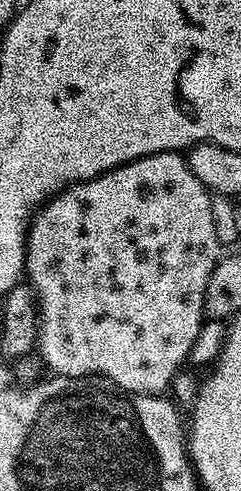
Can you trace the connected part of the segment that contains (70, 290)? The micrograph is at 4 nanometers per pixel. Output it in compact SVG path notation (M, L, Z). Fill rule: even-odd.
M155 152L151 156L143 156L128 164L114 168L112 172L103 172L91 180L83 180L72 184L52 196L42 208L27 230L27 262L25 276L35 290L35 299L39 301L39 339L37 352L57 376L74 376L76 378L99 378L104 376L112 380L116 389L124 392L136 392L142 396L158 396L166 393L179 363L190 354L199 340L199 331L205 321L205 286L209 286L209 278L213 274L215 264L221 259L221 245L217 238L217 230L213 230L212 193L193 174L187 164L186 155L179 152Z

